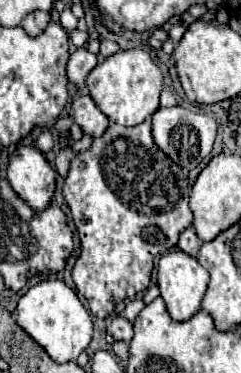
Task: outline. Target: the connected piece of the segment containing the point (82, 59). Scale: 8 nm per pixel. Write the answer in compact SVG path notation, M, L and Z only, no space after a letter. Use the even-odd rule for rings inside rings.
M78 48L70 60L68 60L68 66L66 66L66 74L68 74L68 80L78 88L82 90L86 86L86 76L92 72L92 68L98 64L98 58L94 54L90 54L86 48Z

